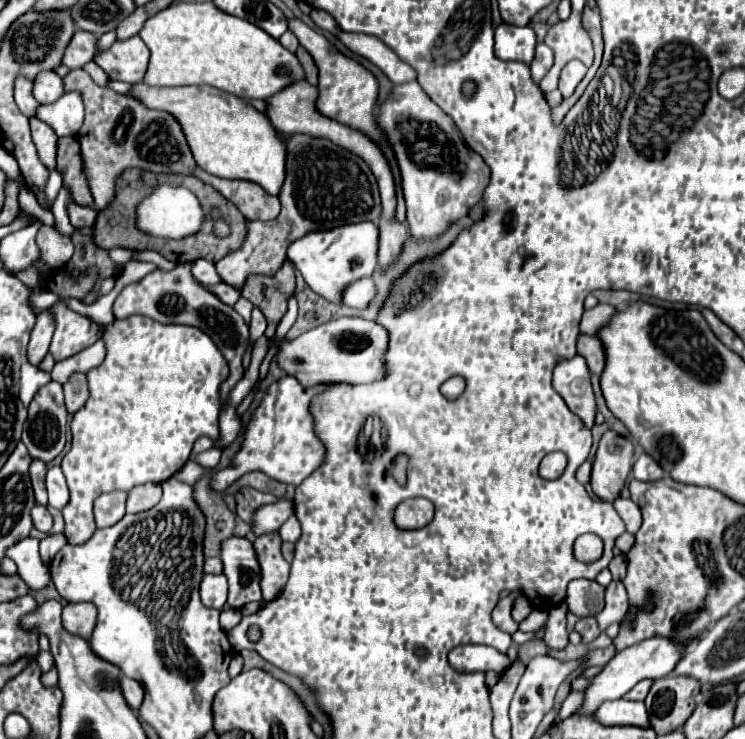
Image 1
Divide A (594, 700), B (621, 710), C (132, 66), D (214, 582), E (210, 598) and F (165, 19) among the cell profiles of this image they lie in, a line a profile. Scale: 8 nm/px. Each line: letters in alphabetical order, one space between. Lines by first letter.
A
B
C
D E
F

